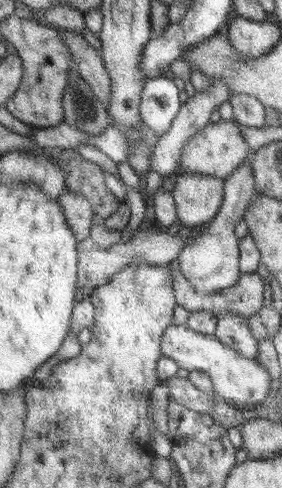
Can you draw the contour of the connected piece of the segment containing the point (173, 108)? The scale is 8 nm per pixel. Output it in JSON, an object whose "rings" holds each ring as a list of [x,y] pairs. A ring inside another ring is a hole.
{"rings":[[[153,77],[145,81],[141,95],[142,122],[155,131],[157,137],[171,128],[180,111],[181,94],[175,82],[167,77]]]}

